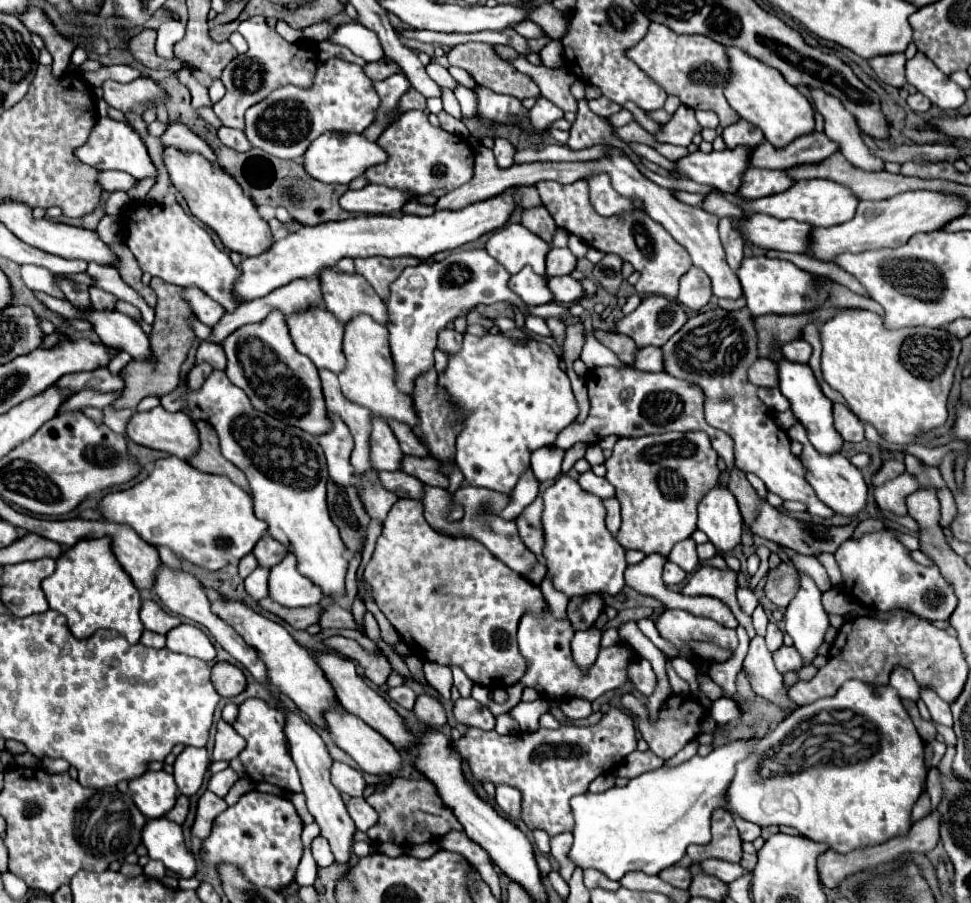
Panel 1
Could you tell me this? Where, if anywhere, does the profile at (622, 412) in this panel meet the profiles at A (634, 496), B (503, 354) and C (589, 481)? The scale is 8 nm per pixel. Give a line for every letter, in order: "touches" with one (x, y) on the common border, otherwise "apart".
A: touches (645, 435)
B: touches (560, 431)
C: apart

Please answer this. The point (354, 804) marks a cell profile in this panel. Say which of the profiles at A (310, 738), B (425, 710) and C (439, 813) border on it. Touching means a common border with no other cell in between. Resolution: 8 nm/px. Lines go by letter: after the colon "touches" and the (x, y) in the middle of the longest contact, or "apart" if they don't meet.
A: touches (350, 816)
B: apart
C: touches (374, 811)

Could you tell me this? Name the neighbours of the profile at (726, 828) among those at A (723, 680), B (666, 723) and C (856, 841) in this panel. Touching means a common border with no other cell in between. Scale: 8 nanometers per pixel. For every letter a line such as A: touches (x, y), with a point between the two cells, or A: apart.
A: apart
B: apart
C: touches (727, 811)

